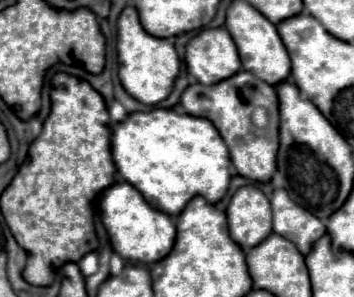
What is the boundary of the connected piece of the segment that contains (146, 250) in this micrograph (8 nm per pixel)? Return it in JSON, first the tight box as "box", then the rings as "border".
{"box":[100,183,176,265],"border":[[[114,183],[110,189],[102,193],[100,199],[102,221],[110,235],[110,243],[114,253],[118,253],[126,261],[150,265],[164,259],[174,247],[176,239],[176,223],[170,215],[150,207],[144,197],[130,183]]]}

